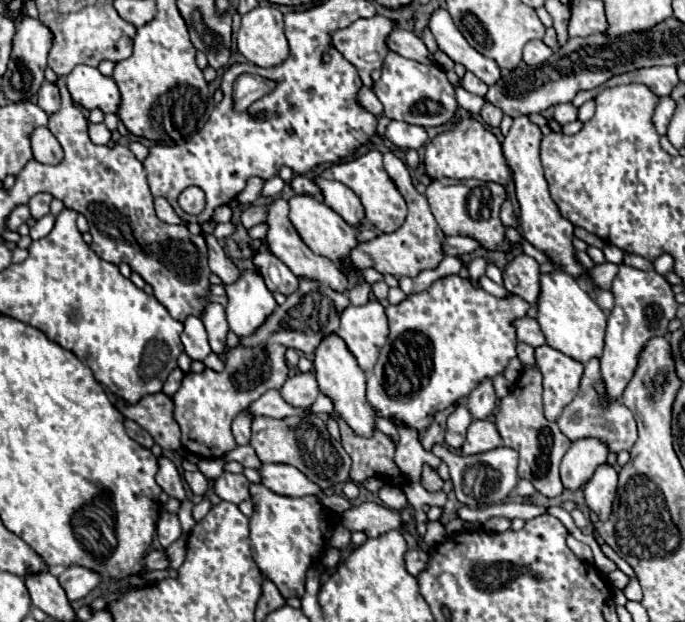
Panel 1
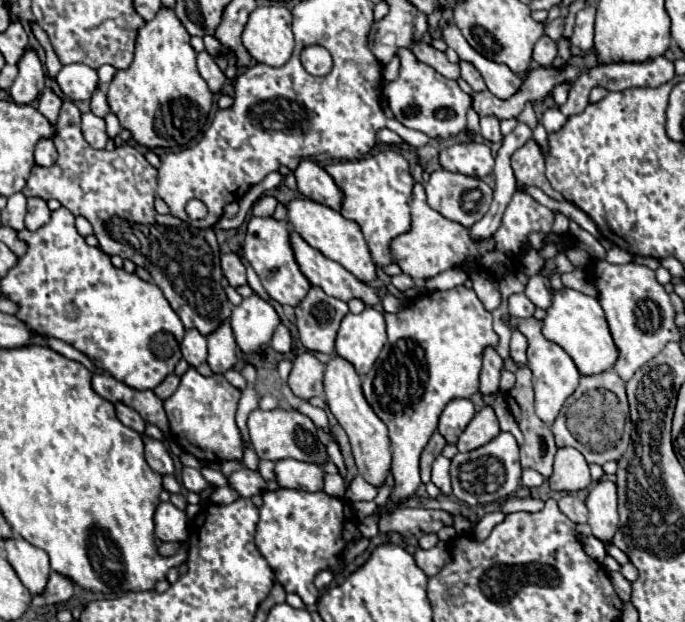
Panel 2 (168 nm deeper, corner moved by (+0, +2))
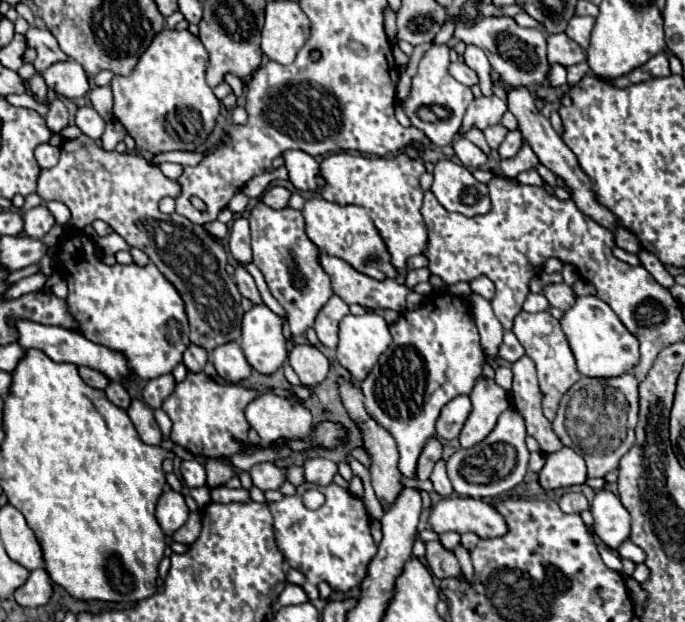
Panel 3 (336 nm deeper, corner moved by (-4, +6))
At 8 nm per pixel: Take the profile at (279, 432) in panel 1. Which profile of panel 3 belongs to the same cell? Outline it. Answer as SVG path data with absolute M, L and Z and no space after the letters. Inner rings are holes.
M263 393L245 409L249 425L259 433L265 445L279 441L307 439L311 435L311 413L307 407L293 405L273 393Z

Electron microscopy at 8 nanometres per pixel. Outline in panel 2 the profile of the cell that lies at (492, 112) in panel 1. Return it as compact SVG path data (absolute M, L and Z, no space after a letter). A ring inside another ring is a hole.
M483 117L481 119L481 135L483 135L483 139L487 139L491 143L499 143L503 139L503 135L499 131L499 121L495 121L495 117Z

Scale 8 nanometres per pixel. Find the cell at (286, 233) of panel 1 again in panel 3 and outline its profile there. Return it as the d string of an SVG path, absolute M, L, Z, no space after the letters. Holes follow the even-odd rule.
M319 253L319 265L331 277L335 295L339 295L347 305L359 303L365 309L373 311L405 309L405 297L411 291L409 287L399 285L393 279L377 281L373 277L367 277L351 269L351 265L347 265L345 261L339 261L339 257L329 257L327 253Z

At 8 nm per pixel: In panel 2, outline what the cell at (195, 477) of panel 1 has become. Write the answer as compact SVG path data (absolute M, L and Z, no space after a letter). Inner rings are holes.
M183 467L183 473L181 473L181 479L183 479L183 485L193 491L193 493L201 493L209 483L203 479L203 475L197 471L197 469L191 469L191 467Z

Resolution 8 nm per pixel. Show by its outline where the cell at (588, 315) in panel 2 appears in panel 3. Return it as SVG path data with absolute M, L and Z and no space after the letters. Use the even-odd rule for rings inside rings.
M597 295L575 297L575 305L561 317L561 329L571 345L577 369L585 377L615 377L627 373L639 361L639 343L625 329L613 309Z

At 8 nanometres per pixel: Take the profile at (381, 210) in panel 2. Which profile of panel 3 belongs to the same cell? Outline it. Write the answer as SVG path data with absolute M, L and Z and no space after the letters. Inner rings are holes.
M348 152L329 154L321 161L321 175L327 181L321 189L321 197L339 205L363 207L373 219L381 239L385 241L391 255L391 263L397 269L407 269L407 259L423 253L427 243L427 229L419 213L423 201L419 177L423 171L423 161L411 159L405 153L399 153L395 157L349 155Z

